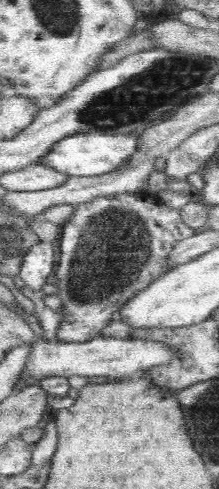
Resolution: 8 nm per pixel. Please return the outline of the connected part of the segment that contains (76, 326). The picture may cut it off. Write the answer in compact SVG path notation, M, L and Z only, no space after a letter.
M123 193L110 197L97 197L89 202L76 205L73 214L62 226L62 231L63 234L61 234L60 239L61 246L59 246L61 255L59 262L56 264L57 271L54 272L55 276L57 276L57 284L54 284L53 288L50 289L52 292L57 293L62 302L59 312L63 314L63 317L56 332L56 340L60 340L61 342L87 342L87 340L91 340L91 338L102 334L101 330L113 319L113 312L117 312L121 306L128 300L131 300L140 290L143 290L147 285L150 285L151 282L157 280L157 278L167 271L165 270L167 268L165 264L167 264L169 255L176 248L176 245L180 241L193 236L198 230L192 229L181 221L181 213L179 213L179 210L156 201L154 196L142 193Z

